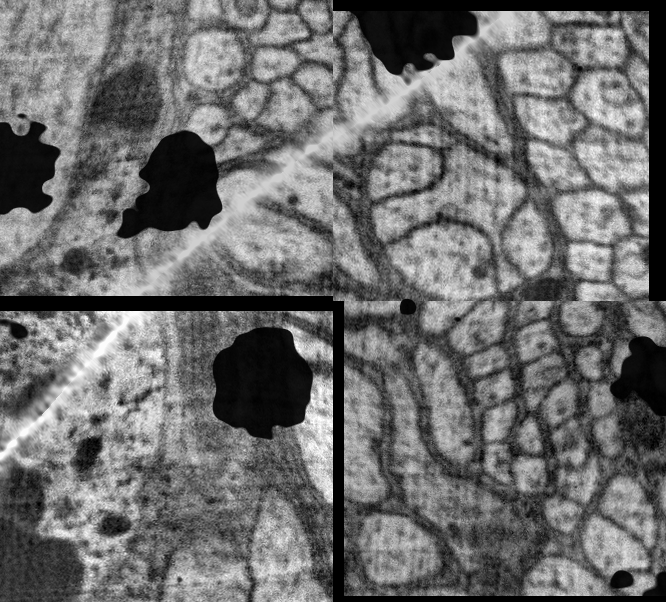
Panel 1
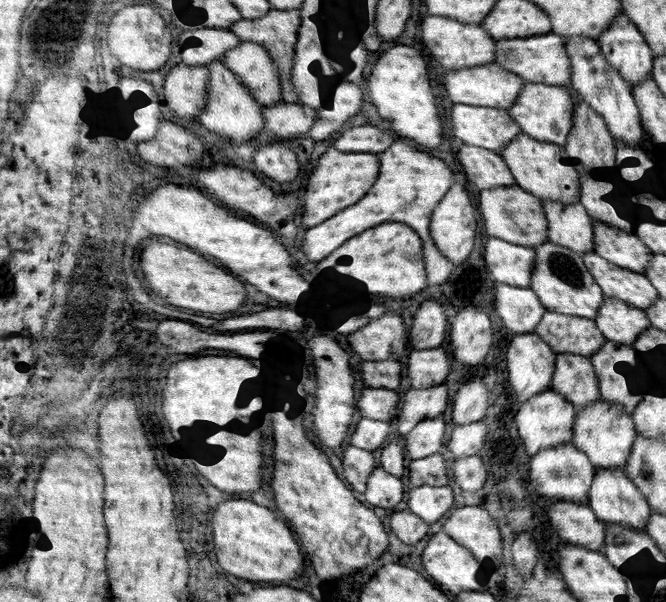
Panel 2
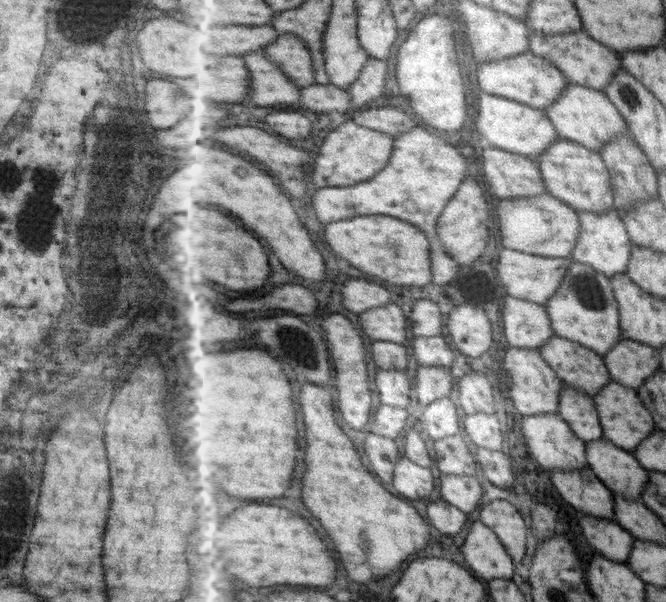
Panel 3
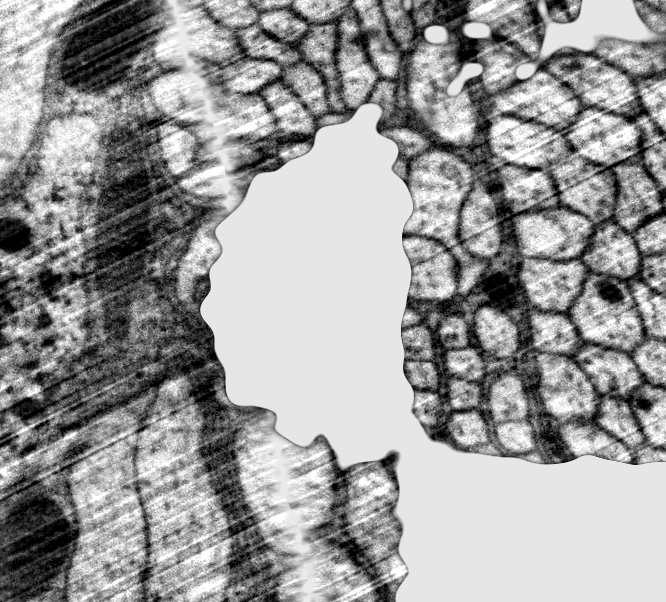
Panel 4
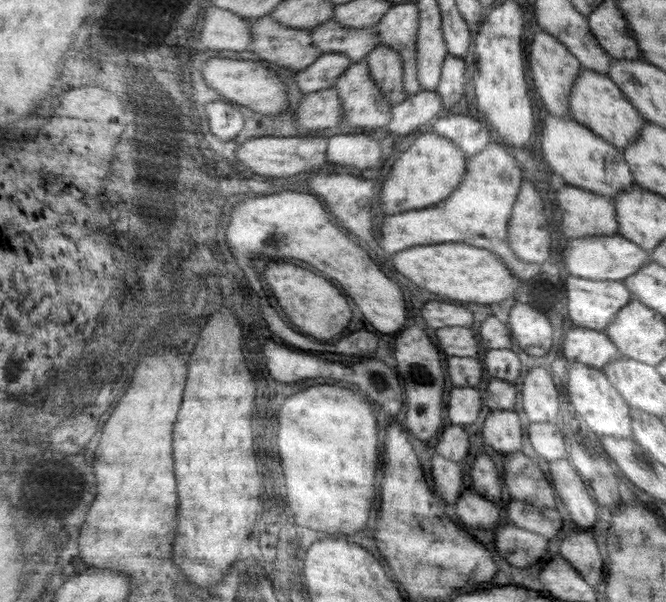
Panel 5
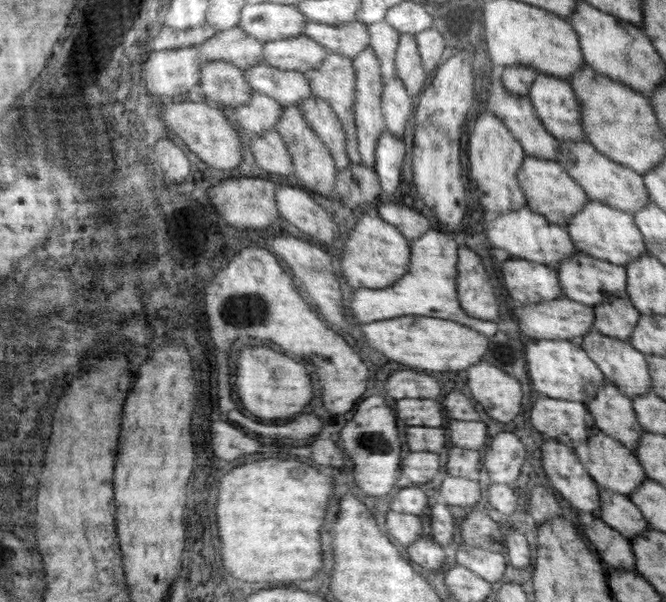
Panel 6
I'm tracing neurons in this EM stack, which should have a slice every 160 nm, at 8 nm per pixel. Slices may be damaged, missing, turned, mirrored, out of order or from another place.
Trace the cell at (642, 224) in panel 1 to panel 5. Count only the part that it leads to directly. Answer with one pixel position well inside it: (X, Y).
(657, 287)

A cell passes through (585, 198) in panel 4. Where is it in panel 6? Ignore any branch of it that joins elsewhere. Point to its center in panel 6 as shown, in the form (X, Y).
(588, 281)

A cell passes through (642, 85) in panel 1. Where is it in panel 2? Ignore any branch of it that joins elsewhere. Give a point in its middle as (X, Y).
(590, 148)

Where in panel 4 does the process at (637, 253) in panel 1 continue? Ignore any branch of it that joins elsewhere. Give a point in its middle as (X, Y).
(605, 314)

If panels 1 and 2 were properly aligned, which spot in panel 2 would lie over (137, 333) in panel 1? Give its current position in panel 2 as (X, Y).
(20, 310)

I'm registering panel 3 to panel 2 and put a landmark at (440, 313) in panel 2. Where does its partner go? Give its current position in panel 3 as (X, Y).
(429, 308)

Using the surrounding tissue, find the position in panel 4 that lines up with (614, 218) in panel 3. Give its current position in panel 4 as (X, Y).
(613, 217)

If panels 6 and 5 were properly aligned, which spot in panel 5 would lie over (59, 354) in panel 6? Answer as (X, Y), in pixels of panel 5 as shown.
(132, 284)

